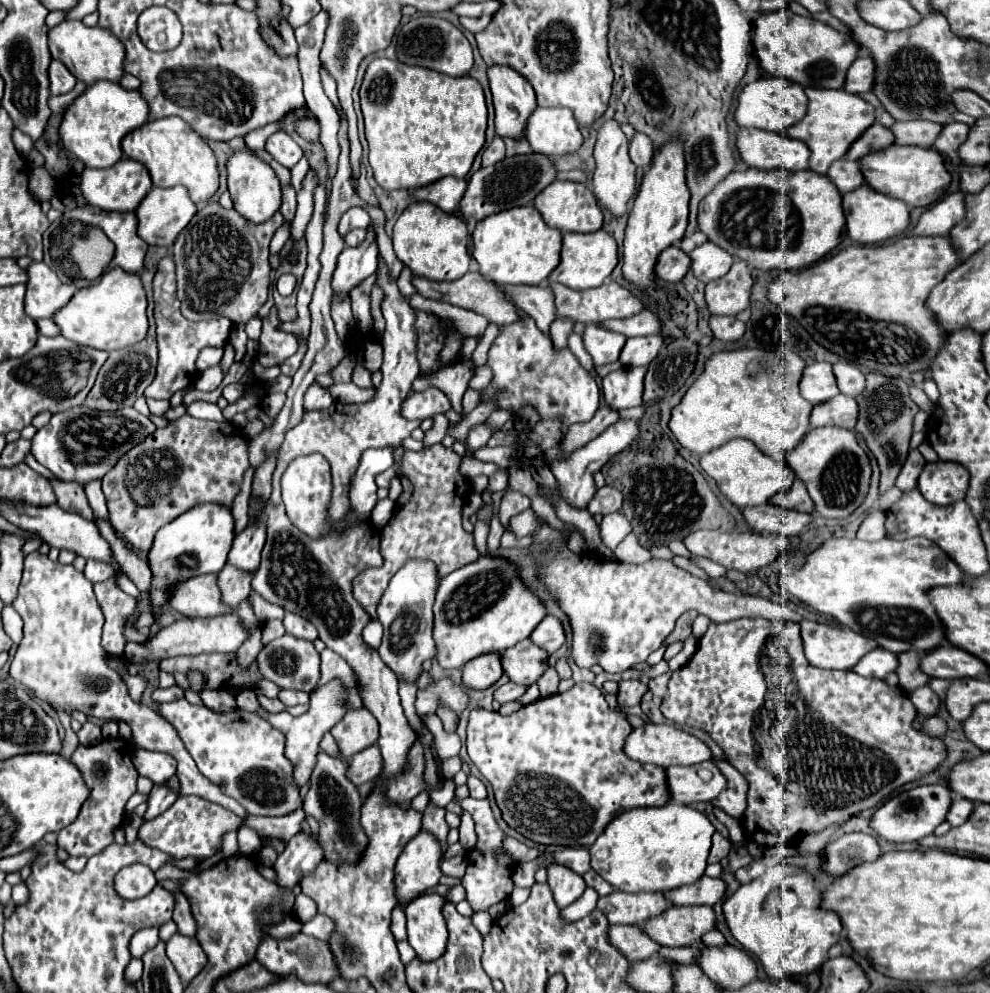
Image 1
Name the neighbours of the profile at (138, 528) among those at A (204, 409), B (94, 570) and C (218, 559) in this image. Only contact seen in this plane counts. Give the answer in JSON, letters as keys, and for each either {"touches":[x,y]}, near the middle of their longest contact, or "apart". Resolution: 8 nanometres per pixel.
{"A":{"touches":[204,420]},"B":"apart","C":{"touches":[184,513]}}

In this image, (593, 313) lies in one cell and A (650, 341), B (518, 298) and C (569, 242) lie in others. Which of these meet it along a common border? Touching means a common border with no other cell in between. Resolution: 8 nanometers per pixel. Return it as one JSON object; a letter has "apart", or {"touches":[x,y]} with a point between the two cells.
{"A":"apart","B":{"touches":[553,299]},"C":{"touches":[575,288]}}

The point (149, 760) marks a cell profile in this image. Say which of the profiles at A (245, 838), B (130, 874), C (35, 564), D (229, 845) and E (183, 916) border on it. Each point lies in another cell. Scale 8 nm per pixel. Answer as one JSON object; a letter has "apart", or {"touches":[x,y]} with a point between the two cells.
{"A":"apart","B":"apart","C":{"touches":[162,752]},"D":"apart","E":"apart"}

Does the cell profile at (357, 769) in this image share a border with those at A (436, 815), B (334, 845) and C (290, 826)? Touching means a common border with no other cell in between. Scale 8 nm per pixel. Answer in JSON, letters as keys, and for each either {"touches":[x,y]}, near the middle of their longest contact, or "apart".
{"A":"apart","B":{"touches":[348,778]},"C":"apart"}

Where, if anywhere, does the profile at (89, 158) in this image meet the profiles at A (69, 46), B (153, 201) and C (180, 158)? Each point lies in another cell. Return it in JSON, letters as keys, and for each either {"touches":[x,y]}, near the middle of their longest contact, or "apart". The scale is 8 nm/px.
{"A":{"touches":[103,79]},"B":"apart","C":{"touches":[127,134]}}

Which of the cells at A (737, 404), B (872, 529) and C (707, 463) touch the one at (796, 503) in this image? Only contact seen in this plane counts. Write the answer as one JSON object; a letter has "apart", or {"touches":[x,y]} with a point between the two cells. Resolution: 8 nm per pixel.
{"A":"apart","B":"apart","C":{"touches":[790,486]}}

